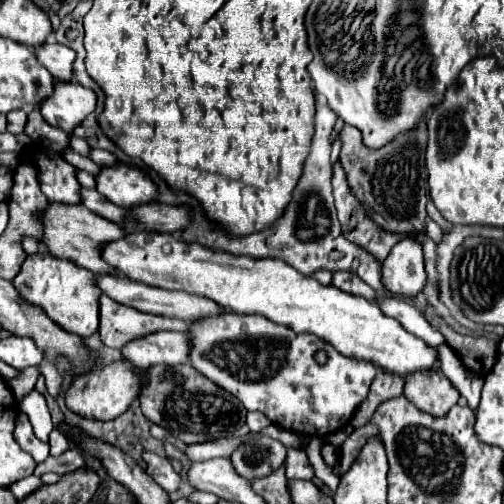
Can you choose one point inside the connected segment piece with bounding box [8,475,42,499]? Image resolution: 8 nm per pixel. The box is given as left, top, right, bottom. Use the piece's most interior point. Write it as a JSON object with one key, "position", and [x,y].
{"position":[28,485]}

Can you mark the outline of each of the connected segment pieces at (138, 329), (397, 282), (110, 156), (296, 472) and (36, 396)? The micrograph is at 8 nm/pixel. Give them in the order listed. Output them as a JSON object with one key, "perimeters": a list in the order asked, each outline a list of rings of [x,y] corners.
{"perimeters":[[[[108,295],[100,297],[100,339],[104,345],[122,349],[130,341],[146,337],[158,331],[188,331],[190,323],[182,319],[162,317],[162,315],[146,315],[134,307],[126,307],[110,299]]],[[[400,239],[382,265],[384,285],[402,295],[416,297],[426,281],[422,263],[422,243],[420,239]]],[[[92,149],[90,159],[92,159],[96,165],[100,165],[100,167],[110,167],[110,165],[118,163],[118,159],[114,157],[114,153],[104,151],[104,149]]],[[[288,449],[286,477],[288,479],[312,479],[314,477],[314,467],[308,463],[306,451],[302,451],[302,449]]],[[[32,389],[28,395],[22,397],[20,409],[28,415],[32,427],[34,427],[36,437],[42,439],[42,441],[48,441],[48,435],[54,429],[54,425],[52,425],[50,411],[48,411],[48,403],[46,403],[44,395],[38,393],[36,389]]]]}

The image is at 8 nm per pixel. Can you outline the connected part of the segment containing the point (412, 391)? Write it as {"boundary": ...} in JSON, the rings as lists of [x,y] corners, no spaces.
{"boundary":[[[438,371],[438,375],[410,375],[404,379],[404,397],[420,411],[442,417],[458,403],[458,389]]]}

